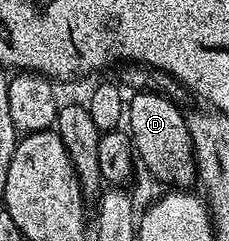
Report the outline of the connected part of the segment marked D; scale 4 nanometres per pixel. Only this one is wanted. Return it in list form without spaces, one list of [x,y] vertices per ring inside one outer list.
[[[135,92],[130,95],[129,105],[125,110],[125,122],[129,127],[131,144],[140,163],[147,165],[147,170],[159,182],[164,182],[167,188],[191,188],[196,185],[197,171],[195,169],[195,149],[189,136],[189,128],[184,111],[171,102],[166,95],[158,92]]]

